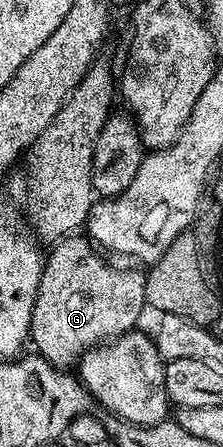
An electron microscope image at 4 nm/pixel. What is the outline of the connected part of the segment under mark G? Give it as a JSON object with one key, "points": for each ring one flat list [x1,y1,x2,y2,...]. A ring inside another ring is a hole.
{"points":[[65,236,47,251,30,342,36,345,35,353,52,366,63,367,67,358,75,359,91,347,122,337,139,323,140,313,146,310,145,271,115,270,103,256,84,236]]}

